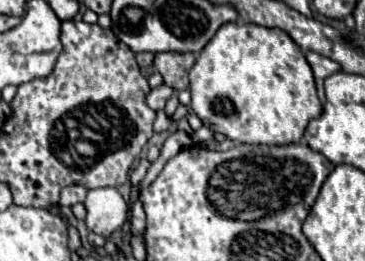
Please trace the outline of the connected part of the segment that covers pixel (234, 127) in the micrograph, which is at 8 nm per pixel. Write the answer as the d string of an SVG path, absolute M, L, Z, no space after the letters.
M223 23L213 39L197 55L195 65L189 71L191 109L203 121L205 127L223 133L237 143L255 145L289 145L299 143L305 133L307 121L319 117L323 111L315 91L313 71L301 51L301 47L283 29L269 29L255 23Z

